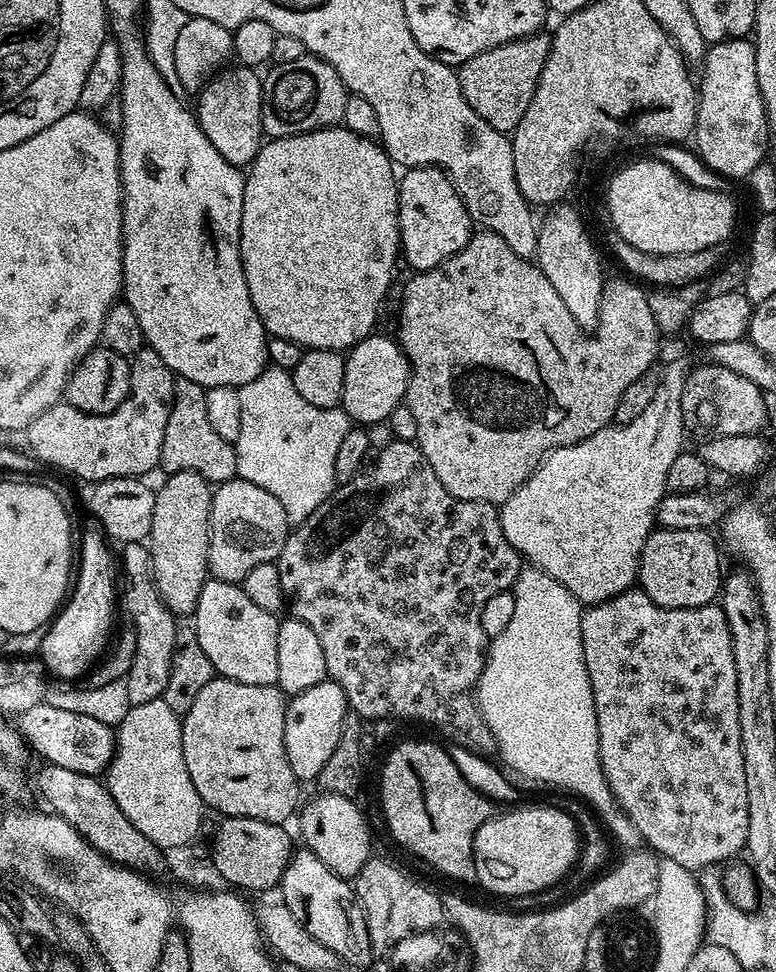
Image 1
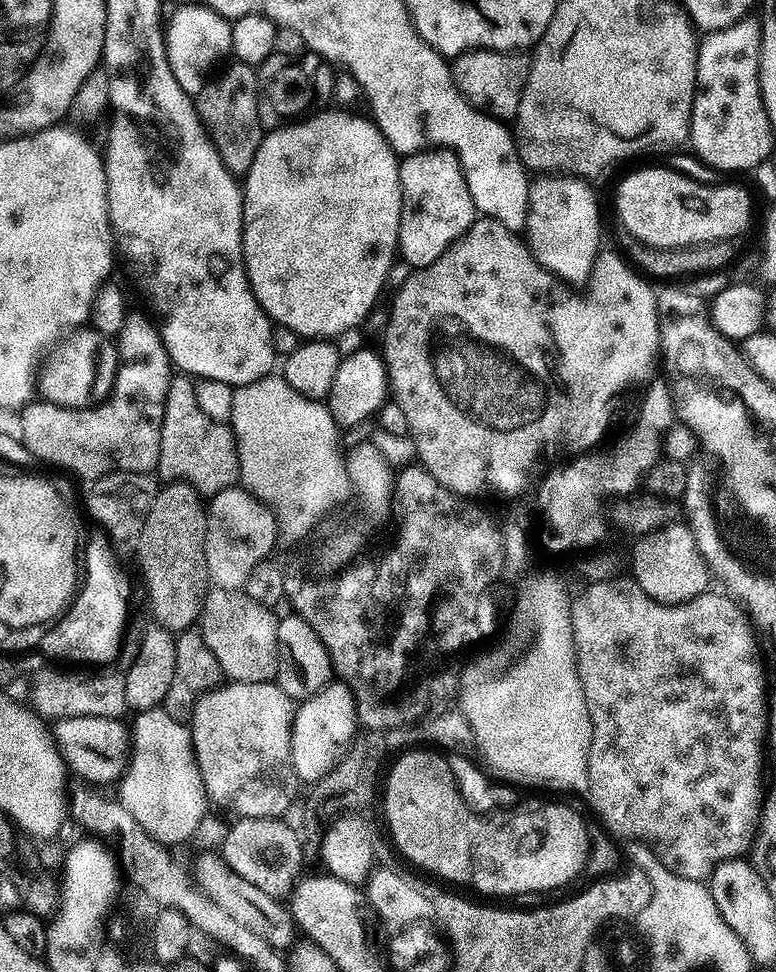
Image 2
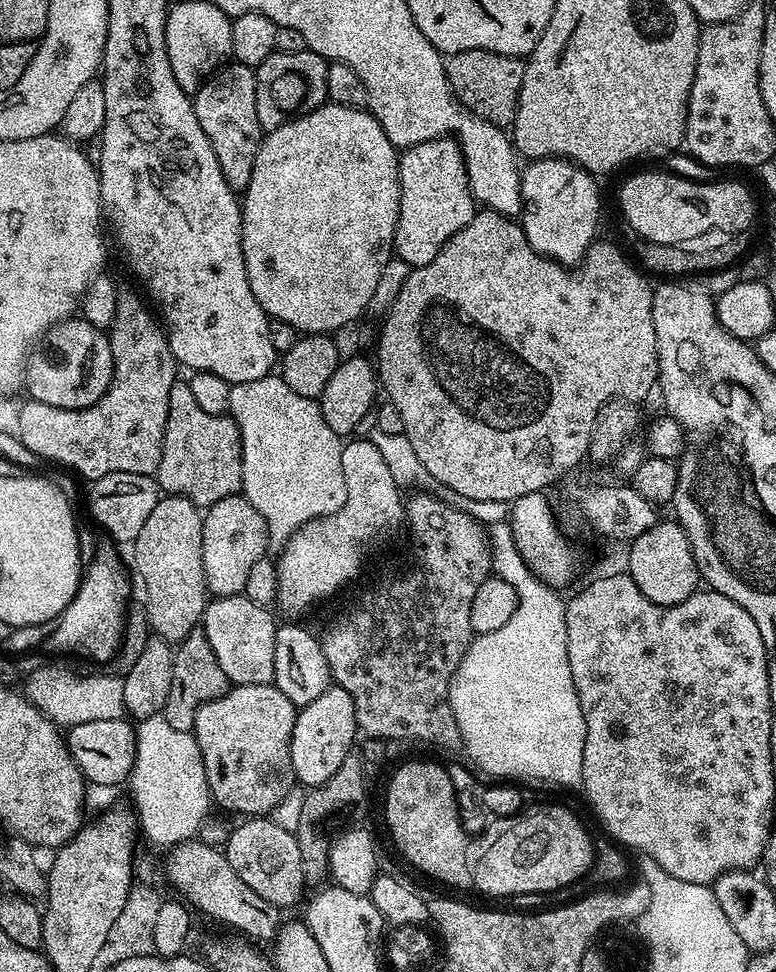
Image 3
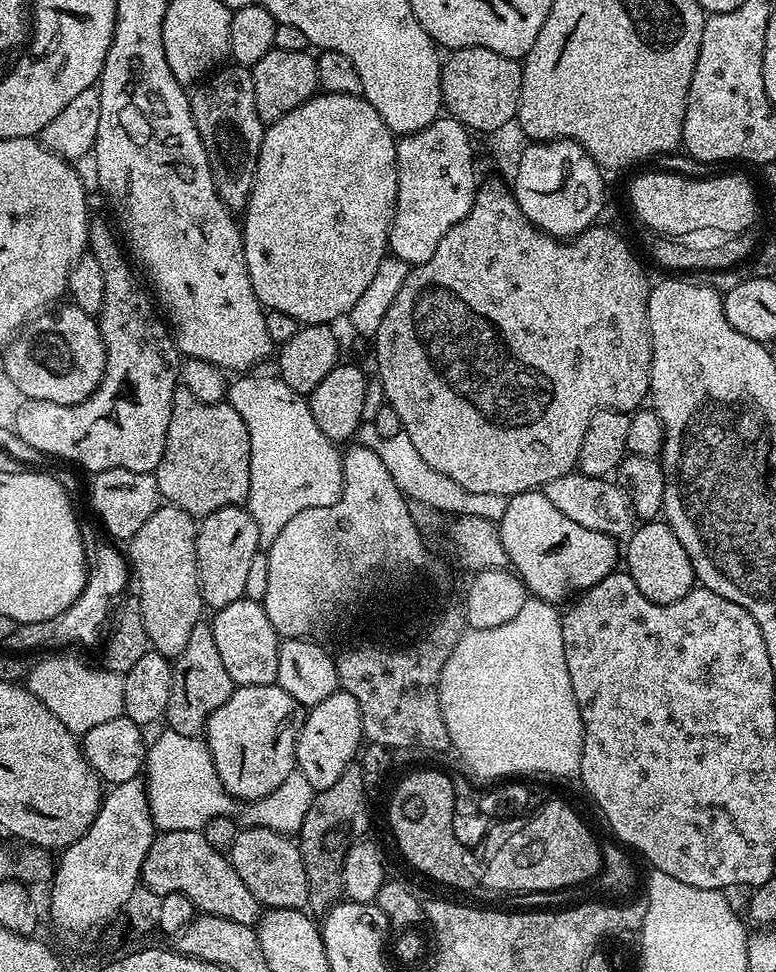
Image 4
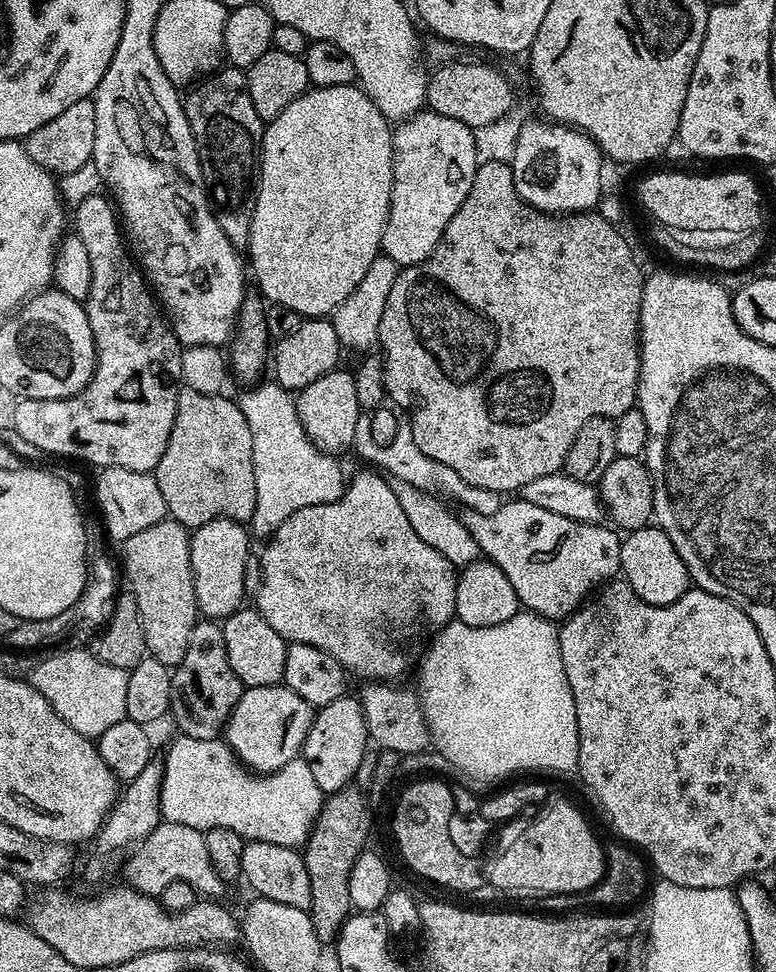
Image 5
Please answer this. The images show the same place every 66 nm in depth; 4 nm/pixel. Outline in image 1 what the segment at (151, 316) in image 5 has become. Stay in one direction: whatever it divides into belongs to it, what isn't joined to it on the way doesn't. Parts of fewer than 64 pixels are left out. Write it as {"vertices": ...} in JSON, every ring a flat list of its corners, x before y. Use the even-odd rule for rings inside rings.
{"vertices":[[150,347,141,348,131,357,130,363,130,394,118,410,105,416,95,416,61,402,29,422,26,435,32,448,28,448,41,465,53,464,87,482,109,480,115,476,144,478,147,472,160,468,162,438,170,418,176,380,170,366,166,366,166,362,162,362]]}

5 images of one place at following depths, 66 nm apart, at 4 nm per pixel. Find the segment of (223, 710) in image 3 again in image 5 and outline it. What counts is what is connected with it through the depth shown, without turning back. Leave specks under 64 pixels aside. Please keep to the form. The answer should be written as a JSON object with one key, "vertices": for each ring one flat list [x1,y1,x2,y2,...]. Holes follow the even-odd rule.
{"vertices":[[283,683,245,688,222,733,233,757,253,774,277,772,301,755,314,709]]}

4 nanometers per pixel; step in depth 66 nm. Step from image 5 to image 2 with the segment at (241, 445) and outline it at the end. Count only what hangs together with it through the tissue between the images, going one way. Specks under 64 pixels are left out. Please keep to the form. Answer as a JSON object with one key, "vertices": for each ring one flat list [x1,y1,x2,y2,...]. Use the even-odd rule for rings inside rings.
{"vertices":[[187,374,173,375,170,390,166,394,166,410,160,431,160,453,155,471,160,472,159,479,164,482,183,480,185,484,192,484,201,497,211,498,217,492,233,487,240,479,240,463,236,449,236,437,233,436,228,424,219,424,206,414,202,414,202,406,198,406,196,386,193,377]]}

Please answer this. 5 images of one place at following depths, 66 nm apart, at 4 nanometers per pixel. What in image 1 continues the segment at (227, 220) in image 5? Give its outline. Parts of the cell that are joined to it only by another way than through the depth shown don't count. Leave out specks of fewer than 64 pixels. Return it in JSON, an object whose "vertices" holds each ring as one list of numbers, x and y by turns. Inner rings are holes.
{"vertices":[[243,66,225,67,216,73,195,97,194,115,200,129,210,138,214,150,237,166,251,165,260,152,264,123,262,122,262,94,264,85,257,69]]}

